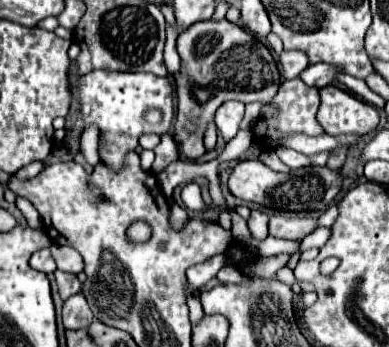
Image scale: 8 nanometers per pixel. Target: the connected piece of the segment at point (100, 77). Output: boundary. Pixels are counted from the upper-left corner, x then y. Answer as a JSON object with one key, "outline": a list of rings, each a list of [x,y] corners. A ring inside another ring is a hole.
{"outline":[[[94,69],[78,79],[80,91],[80,113],[84,125],[98,125],[100,141],[98,141],[98,155],[108,169],[120,173],[124,169],[124,159],[128,151],[138,149],[138,139],[144,133],[164,135],[172,129],[174,121],[174,87],[168,77],[158,77],[152,73],[124,73],[124,71],[108,71],[108,69]],[[158,107],[164,113],[162,125],[148,125],[142,115],[146,109]]]}

